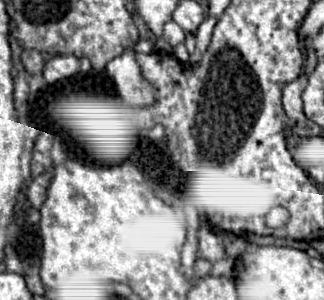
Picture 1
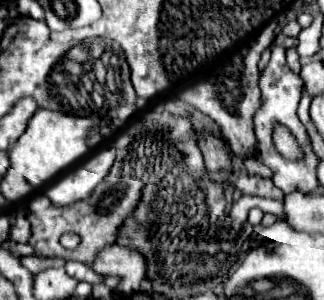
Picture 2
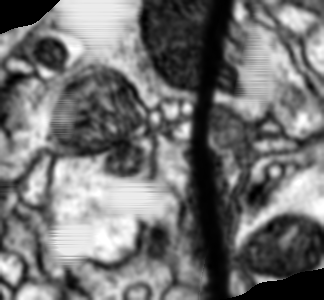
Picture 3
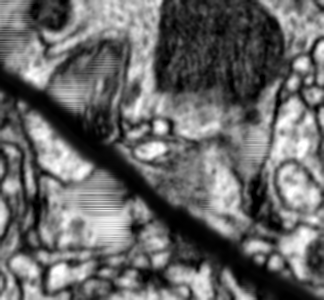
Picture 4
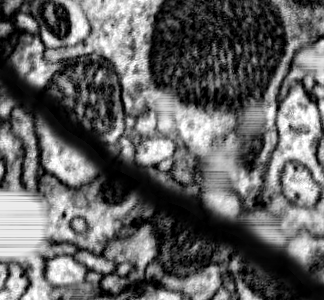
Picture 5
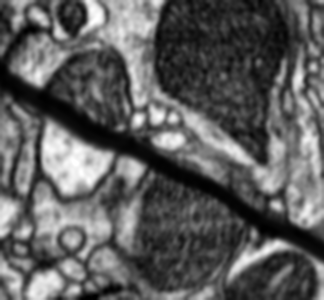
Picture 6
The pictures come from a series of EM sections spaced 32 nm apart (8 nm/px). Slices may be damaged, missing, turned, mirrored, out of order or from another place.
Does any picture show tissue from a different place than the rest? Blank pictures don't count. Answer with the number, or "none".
1

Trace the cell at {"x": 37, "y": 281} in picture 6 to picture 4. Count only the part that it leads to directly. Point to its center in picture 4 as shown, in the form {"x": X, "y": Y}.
{"x": 59, "y": 277}

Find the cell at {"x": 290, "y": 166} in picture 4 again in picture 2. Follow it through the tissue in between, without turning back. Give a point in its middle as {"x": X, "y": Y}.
{"x": 285, "y": 142}

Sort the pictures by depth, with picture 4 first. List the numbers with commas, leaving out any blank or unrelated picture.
4, 5, 2, 3, 6

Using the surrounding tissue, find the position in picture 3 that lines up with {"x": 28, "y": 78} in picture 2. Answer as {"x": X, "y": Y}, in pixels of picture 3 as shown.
{"x": 36, "y": 132}

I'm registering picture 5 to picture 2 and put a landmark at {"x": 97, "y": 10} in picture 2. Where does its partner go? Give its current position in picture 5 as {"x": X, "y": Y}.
{"x": 89, "y": 28}

